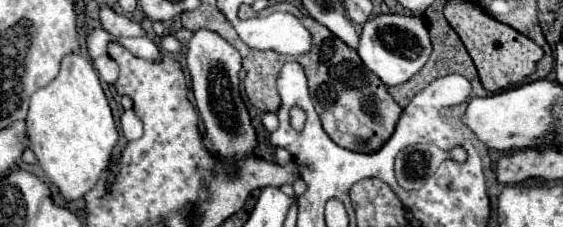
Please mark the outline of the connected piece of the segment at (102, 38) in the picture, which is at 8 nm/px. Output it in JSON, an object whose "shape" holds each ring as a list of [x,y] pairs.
{"shape":[[[95,28],[91,30],[91,34],[85,36],[85,44],[87,44],[87,50],[89,50],[89,56],[91,58],[99,58],[105,54],[105,46],[107,42],[113,42],[115,38],[111,34],[107,34],[105,30],[101,28]]]}

